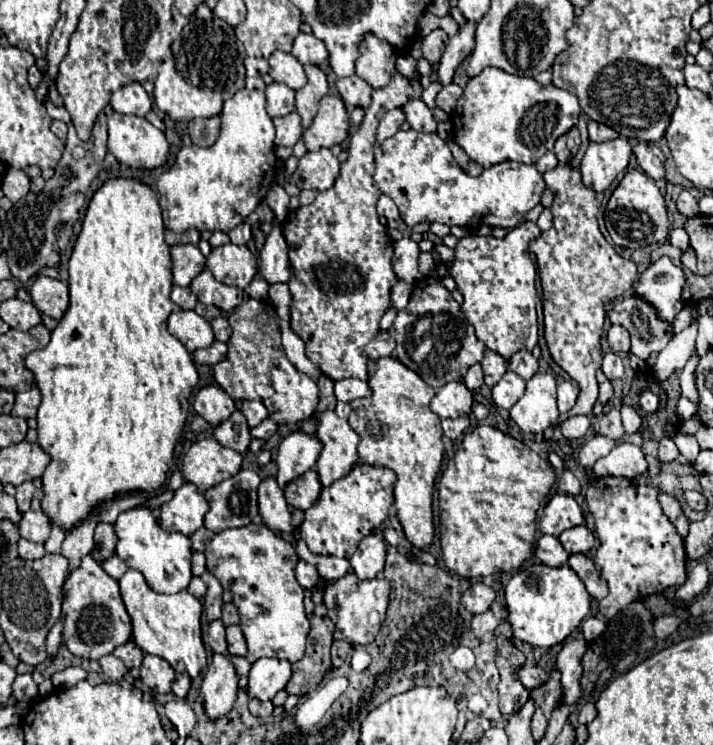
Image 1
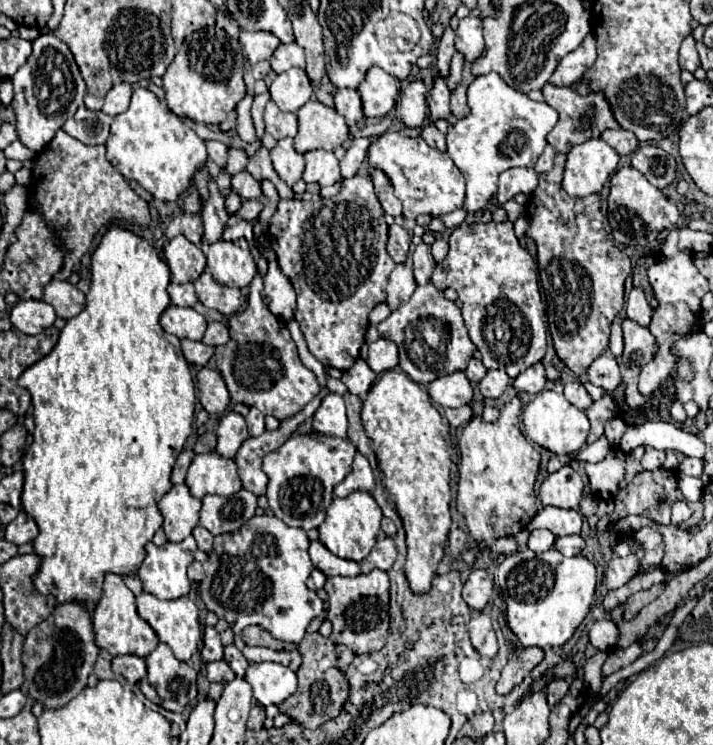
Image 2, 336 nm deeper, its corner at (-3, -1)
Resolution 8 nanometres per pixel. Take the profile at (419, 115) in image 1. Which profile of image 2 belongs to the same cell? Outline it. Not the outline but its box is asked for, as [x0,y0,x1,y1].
[421,123,447,151]

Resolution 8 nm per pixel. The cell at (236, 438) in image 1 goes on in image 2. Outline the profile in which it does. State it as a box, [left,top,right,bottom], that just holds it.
[217,411,247,459]

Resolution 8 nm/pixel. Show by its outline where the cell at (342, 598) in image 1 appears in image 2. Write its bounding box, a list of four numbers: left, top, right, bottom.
[325,569,389,655]

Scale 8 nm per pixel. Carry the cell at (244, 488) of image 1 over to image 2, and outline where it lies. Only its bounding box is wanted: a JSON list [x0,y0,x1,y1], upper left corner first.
[199,489,257,535]

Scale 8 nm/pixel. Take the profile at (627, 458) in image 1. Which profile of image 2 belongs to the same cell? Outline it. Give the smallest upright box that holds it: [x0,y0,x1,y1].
[585,447,625,499]

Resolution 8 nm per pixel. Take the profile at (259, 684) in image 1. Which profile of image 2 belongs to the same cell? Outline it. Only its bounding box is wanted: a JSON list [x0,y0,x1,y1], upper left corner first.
[245,663,297,705]

